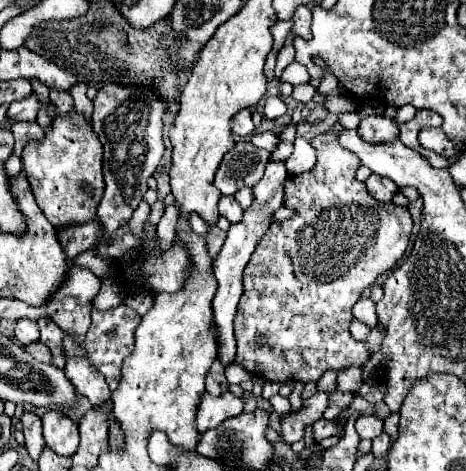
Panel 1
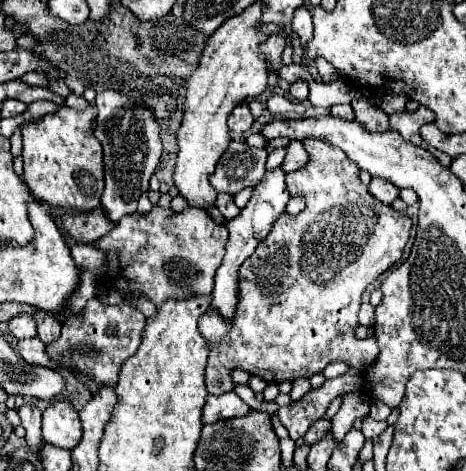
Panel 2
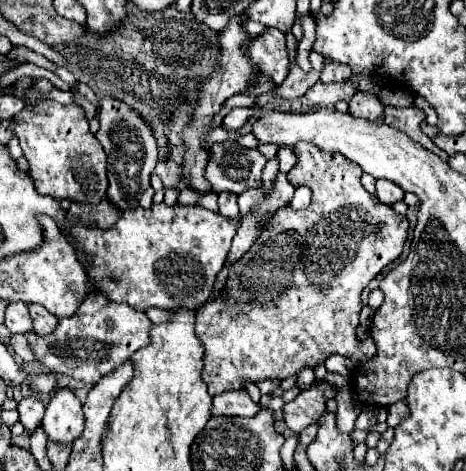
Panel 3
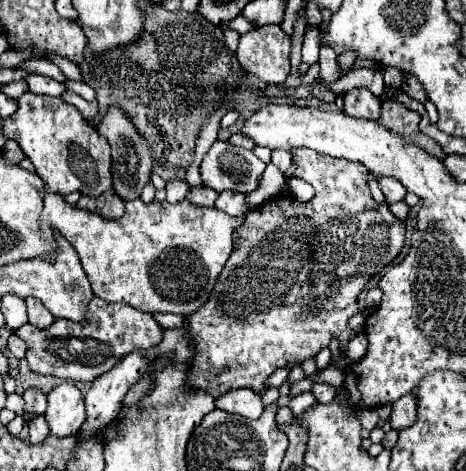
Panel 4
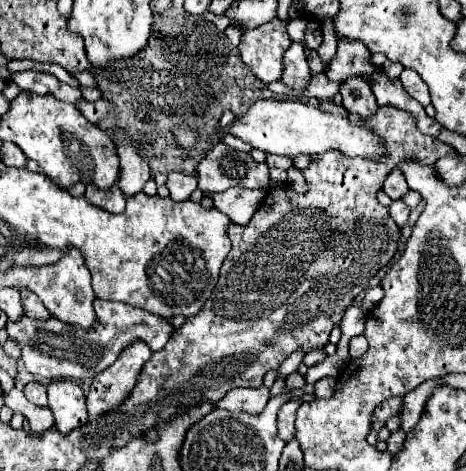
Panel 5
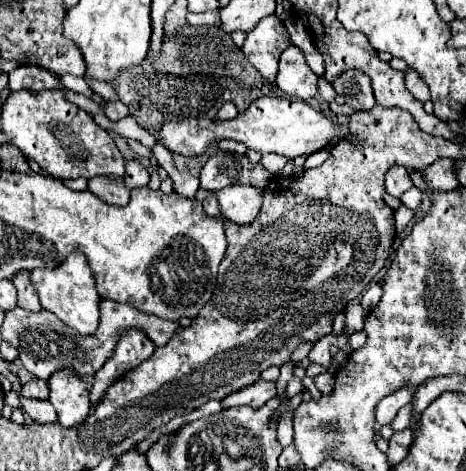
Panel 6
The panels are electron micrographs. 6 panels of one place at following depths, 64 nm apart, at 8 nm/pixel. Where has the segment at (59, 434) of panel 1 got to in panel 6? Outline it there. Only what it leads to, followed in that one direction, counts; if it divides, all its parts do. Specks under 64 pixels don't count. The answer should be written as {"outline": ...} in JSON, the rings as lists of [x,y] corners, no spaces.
{"outline":[[[64,368],[50,376],[50,402],[58,412],[58,422],[64,428],[78,426],[92,410],[88,384],[72,368]]]}

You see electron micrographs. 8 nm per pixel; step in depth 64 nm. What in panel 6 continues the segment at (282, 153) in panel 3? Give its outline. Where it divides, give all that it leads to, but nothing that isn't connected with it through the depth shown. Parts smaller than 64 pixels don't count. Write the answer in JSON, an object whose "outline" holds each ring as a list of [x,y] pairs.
{"outline":[[[264,154],[262,160],[260,160],[260,164],[262,164],[270,174],[278,174],[278,172],[284,168],[286,162],[288,162],[288,158],[276,156],[276,154]]]}

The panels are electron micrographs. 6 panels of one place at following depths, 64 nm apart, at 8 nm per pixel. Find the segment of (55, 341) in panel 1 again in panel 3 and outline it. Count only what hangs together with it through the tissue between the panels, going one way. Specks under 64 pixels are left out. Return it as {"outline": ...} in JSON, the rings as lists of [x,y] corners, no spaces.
{"outline":[[[28,304],[28,308],[30,308],[32,322],[34,322],[34,330],[36,330],[40,336],[46,336],[46,334],[50,334],[50,332],[56,328],[58,318],[52,316],[50,312],[46,312],[44,306],[40,306],[40,304]]]}

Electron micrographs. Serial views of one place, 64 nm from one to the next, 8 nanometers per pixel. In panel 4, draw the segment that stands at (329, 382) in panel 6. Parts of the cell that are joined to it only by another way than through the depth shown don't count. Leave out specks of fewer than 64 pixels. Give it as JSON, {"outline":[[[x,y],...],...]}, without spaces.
{"outline":[[[316,382],[316,384],[312,386],[312,394],[314,394],[318,402],[322,402],[322,404],[328,404],[328,402],[332,402],[332,400],[334,400],[334,396],[336,396],[336,390],[334,390],[330,384]]]}

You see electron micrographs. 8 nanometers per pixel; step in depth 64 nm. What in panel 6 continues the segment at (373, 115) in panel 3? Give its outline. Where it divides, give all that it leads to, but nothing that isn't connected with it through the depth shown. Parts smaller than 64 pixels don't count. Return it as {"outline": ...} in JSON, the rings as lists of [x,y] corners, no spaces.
{"outline":[[[358,70],[342,72],[332,82],[332,86],[336,94],[342,96],[344,102],[356,110],[370,110],[376,104],[372,84],[364,72],[358,72]]]}

